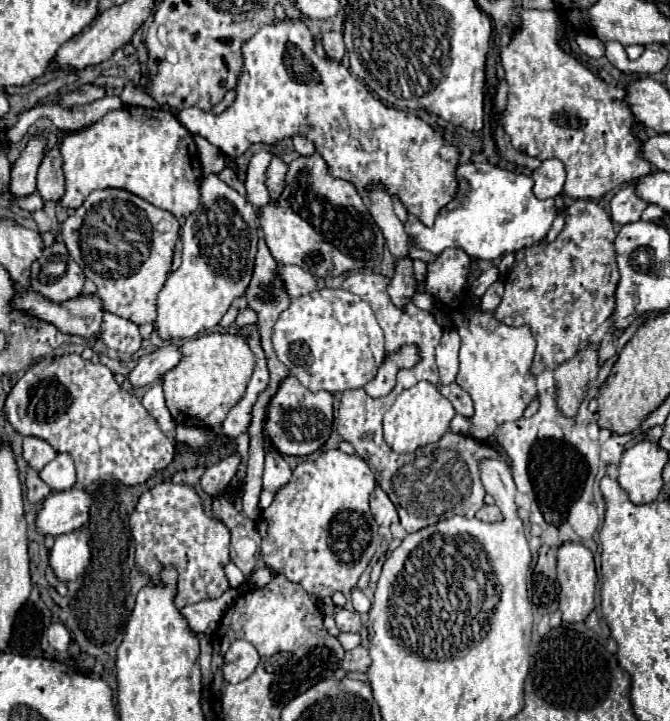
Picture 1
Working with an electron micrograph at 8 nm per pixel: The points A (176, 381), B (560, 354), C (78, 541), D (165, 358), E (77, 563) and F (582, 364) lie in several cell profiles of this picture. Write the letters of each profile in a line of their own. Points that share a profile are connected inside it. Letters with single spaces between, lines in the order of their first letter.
A
B
C E
D
F

